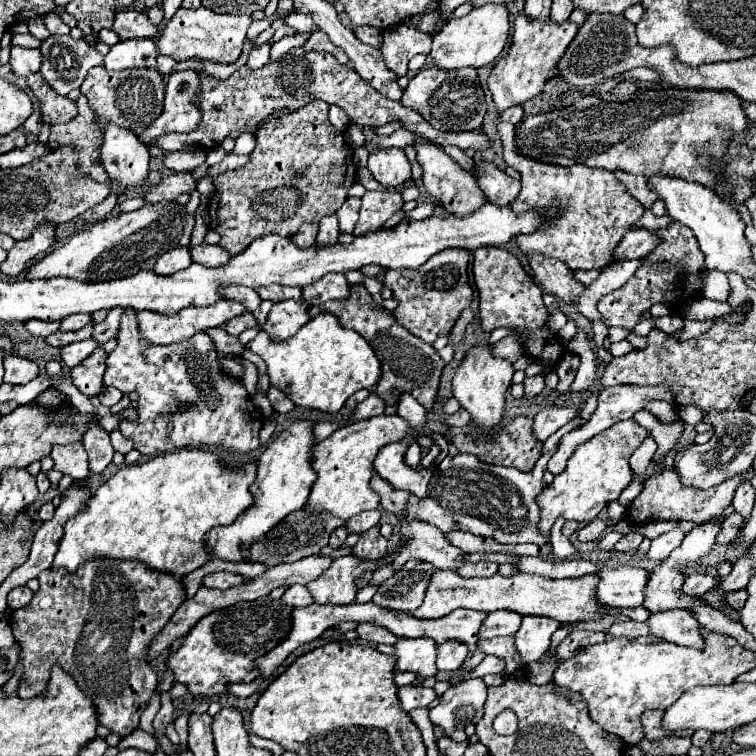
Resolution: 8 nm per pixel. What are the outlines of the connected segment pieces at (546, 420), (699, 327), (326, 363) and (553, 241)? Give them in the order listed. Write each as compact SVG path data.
M556 406L556 408L546 408L534 416L534 436L544 442L548 440L554 432L558 432L566 422L570 422L578 410L568 408L568 406Z
M684 320L684 332L682 332L682 336L676 336L676 338L680 338L680 340L692 338L692 336L696 336L696 334L704 332L704 330L706 330L710 324L714 324L714 320L704 320L704 322L692 322L692 320Z
M322 312L318 318L306 322L292 338L284 342L272 342L268 334L260 330L258 336L252 342L248 342L248 348L266 362L268 376L272 378L270 380L272 386L280 388L296 406L302 406L302 408L336 414L354 392L362 388L372 390L376 382L380 382L380 360L376 358L376 352L372 350L372 346L368 346L368 340L356 334L356 330L348 330L346 326L342 326L340 320L328 312Z
M498 120L498 134L504 146L506 164L520 172L520 182L524 180L524 186L522 186L524 190L520 190L518 198L512 202L512 210L520 214L520 210L528 210L536 206L552 206L552 202L564 202L564 214L560 214L560 218L552 222L552 226L544 226L544 230L536 230L536 234L522 234L520 238L516 238L520 252L522 254L546 254L548 258L562 260L572 270L592 270L592 268L602 270L608 264L616 264L614 250L620 244L620 238L640 220L645 211L640 202L636 202L636 198L628 194L626 186L618 182L608 170L592 170L588 166L552 166L552 164L536 162L534 158L520 154L516 150L516 126L512 126L510 122Z

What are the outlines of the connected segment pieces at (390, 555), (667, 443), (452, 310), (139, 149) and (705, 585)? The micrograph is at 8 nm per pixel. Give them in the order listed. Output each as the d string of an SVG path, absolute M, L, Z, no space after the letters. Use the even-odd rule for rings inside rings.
M400 540L394 552L386 552L380 562L364 562L356 558L354 554L332 558L332 566L320 574L320 578L308 582L308 590L316 604L348 604L354 602L356 594L356 582L366 574L374 572L378 568L390 566L394 558L404 550L408 540Z
M640 410L640 412L636 412L634 416L632 416L638 424L642 424L644 428L648 428L650 432L652 432L652 436L654 436L654 440L656 440L656 444L658 444L658 450L656 450L656 454L654 454L654 462L660 462L672 448L674 448L674 442L678 440L678 436L682 434L682 430L684 430L684 424L678 420L676 424L672 424L672 426L664 426L664 424L660 424L652 414L648 414L646 410Z
M442 250L420 270L388 270L384 284L394 292L394 298L400 300L400 306L394 310L396 322L428 344L440 336L448 336L460 314L472 302L472 288L468 284L468 260L468 250Z
M108 126L104 132L104 144L100 148L100 164L114 182L120 182L124 190L140 188L148 178L150 154L142 146L134 132Z
M692 574L684 580L682 592L688 596L702 596L708 590L712 590L714 586L714 578L710 574Z

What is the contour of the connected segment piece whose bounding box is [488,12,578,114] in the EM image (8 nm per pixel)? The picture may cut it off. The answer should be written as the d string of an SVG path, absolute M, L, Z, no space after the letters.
M524 12L518 14L514 20L514 36L512 36L512 46L508 52L498 60L498 64L492 68L490 78L488 78L488 88L492 92L492 100L496 104L498 114L512 106L522 106L524 102L532 100L538 96L546 82L554 78L556 66L560 58L564 56L564 50L570 46L572 38L576 36L578 26L572 22L564 22L560 26L552 24L550 20L546 22L530 22Z

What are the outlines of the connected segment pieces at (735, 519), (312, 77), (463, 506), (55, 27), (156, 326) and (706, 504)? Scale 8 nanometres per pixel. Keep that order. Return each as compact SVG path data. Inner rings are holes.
M732 512L730 516L726 516L724 522L722 522L722 530L716 536L716 542L718 544L730 544L736 538L738 530L742 528L742 524L744 524L744 518L738 512Z
M292 48L280 62L268 62L260 70L250 70L248 66L242 66L228 80L218 80L214 76L204 74L202 94L196 100L196 104L202 110L200 126L188 134L164 134L156 140L156 144L166 152L182 150L184 144L196 144L206 150L212 150L220 146L224 136L236 138L240 132L254 132L260 120L272 114L274 110L280 108L298 110L316 98L328 104L338 104L340 108L346 110L350 120L354 120L360 126L384 126L392 120L402 120L406 130L420 134L440 146L458 146L462 150L474 148L478 152L484 152L492 146L492 140L484 130L442 132L432 128L422 114L416 114L416 110L408 110L406 106L402 106L402 102L384 98L380 92L368 86L368 82L364 82L360 74L346 68L344 64L338 64L332 54L304 52L302 48Z
M550 452L544 454L536 462L532 472L484 464L472 454L446 456L432 474L432 482L428 484L428 498L416 498L414 494L410 494L404 518L420 518L428 524L438 526L442 532L448 532L454 524L460 524L464 532L472 532L484 538L492 536L502 544L546 544L548 540L538 532L540 510L534 498L542 490L542 474L550 456Z
M52 12L46 16L46 28L52 32L52 34L70 34L70 28Z
M222 298L214 306L206 306L206 308L190 306L188 310L180 310L180 314L172 314L172 316L160 316L160 314L152 314L152 312L136 312L136 320L138 320L140 338L144 338L148 344L172 344L172 342L180 342L180 340L192 338L198 332L206 332L208 328L222 326L230 318L242 314L244 310L246 308L240 302L232 302L232 300Z
M658 468L652 476L644 480L642 492L634 498L634 502L628 506L626 514L634 526L644 526L648 522L658 520L692 520L696 524L712 520L714 516L722 516L724 510L732 504L734 490L742 482L740 476L722 482L720 486L712 486L708 490L696 490L694 486L684 486L680 482L680 476L676 474L676 468Z

